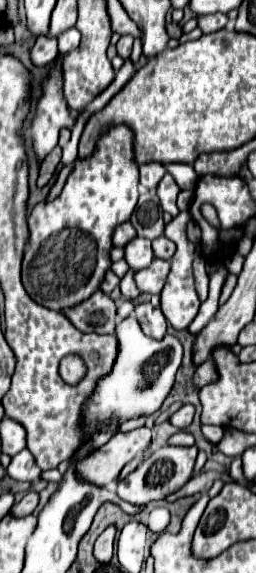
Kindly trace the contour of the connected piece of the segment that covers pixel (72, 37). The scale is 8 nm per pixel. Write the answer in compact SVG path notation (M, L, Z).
M72 27L64 33L60 33L56 39L58 39L58 51L60 51L60 55L64 55L80 45L80 31L76 27Z

